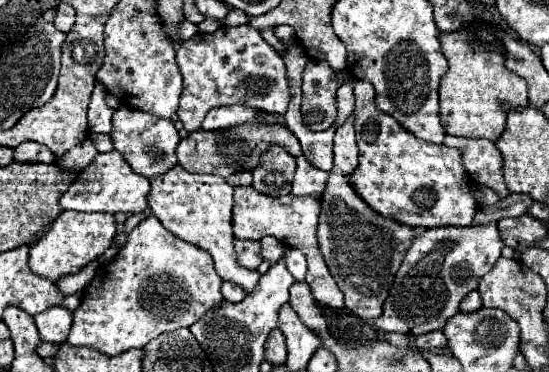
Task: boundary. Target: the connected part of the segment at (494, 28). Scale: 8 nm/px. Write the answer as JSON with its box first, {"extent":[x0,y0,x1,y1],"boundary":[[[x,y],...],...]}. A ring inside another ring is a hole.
{"extent":[439,21,527,141],"boundary":[[[475,21],[473,33],[471,25],[465,25],[461,31],[453,33],[439,33],[443,55],[449,63],[447,73],[441,77],[439,83],[439,107],[441,107],[441,123],[449,135],[461,135],[461,137],[485,137],[489,141],[495,141],[503,129],[505,129],[505,103],[509,105],[521,105],[527,107],[527,81],[523,81],[519,75],[509,71],[505,67],[505,45],[499,43],[497,31],[501,31],[499,23],[495,21]]]}

